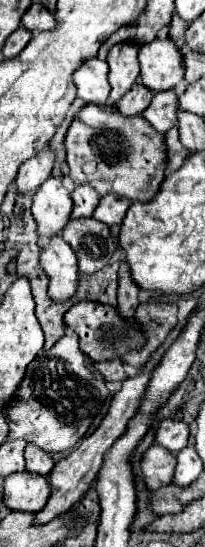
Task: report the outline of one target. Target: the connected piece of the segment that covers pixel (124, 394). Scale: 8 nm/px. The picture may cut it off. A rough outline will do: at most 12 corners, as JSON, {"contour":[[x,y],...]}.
{"contour":[[155,362],[125,380],[91,436],[49,474],[33,524],[67,514],[135,416]]}

